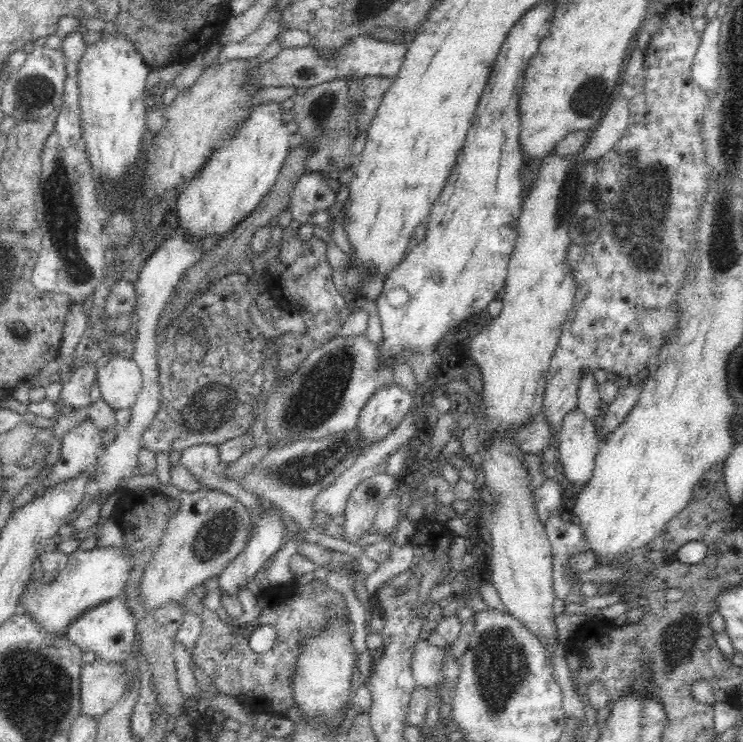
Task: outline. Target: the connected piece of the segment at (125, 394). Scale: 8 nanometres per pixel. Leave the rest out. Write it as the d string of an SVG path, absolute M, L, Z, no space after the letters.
M112 357L108 364L97 370L97 384L101 397L114 410L118 408L131 408L142 390L143 378L138 365L128 357Z

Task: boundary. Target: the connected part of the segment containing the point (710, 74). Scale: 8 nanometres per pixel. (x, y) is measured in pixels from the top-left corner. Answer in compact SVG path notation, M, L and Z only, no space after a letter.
M714 16L708 21L708 26L703 31L691 70L694 81L707 96L712 96L719 86L721 62L718 44L720 36L721 19Z

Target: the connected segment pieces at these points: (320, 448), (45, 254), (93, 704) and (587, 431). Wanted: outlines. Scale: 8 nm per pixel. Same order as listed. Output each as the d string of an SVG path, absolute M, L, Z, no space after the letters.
M358 427L349 431L340 431L319 439L300 439L288 445L271 450L256 466L248 473L239 485L243 490L260 497L262 500L274 504L281 512L284 520L296 524L301 538L310 544L318 544L322 548L332 549L337 552L348 552L354 558L354 567L360 560L360 550L348 546L342 539L331 538L320 534L313 524L314 498L320 492L326 490L342 474L346 472L355 462L357 456L362 453L360 445L360 433Z
M78 18L78 30L68 34L61 40L60 48L64 55L64 65L66 65L66 82L63 94L62 105L59 107L56 122L52 127L52 132L48 135L48 140L42 150L41 171L39 182L35 187L35 217L42 231L43 241L38 260L34 265L31 281L37 291L62 293L70 296L71 302L86 300L96 291L97 284L105 277L106 263L104 261L104 244L102 244L102 213L98 205L97 191L94 187L93 170L88 161L86 142L81 129L81 110L79 107L79 87L77 82L78 64L85 56L87 48L83 35L87 32L82 25L81 18Z
M98 658L92 663L83 663L80 678L81 713L98 720L120 700L126 684L123 668L121 663L110 663Z
M576 406L565 414L561 429L555 436L557 460L562 464L565 476L574 486L586 488L600 447L593 420Z

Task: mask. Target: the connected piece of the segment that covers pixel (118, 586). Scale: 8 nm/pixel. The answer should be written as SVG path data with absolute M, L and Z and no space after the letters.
M124 546L124 550L94 548L86 552L77 549L70 554L67 566L54 580L42 583L41 578L26 582L25 592L20 594L18 600L18 611L30 616L47 634L52 634L55 638L66 636L68 626L76 618L84 616L83 612L120 595L131 571L128 550L127 546Z

